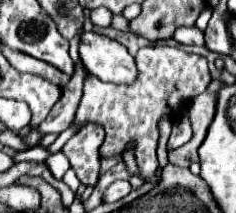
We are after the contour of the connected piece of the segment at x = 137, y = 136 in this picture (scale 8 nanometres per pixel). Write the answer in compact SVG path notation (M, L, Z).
M155 45L143 47L135 55L137 71L135 83L131 85L115 85L103 83L93 75L85 75L83 83L83 99L75 115L75 123L99 123L105 127L105 143L101 145L101 155L111 157L115 153L125 153L125 145L135 139L135 157L141 169L141 175L151 177L157 167L157 139L159 139L159 119L163 115L177 117L191 99L195 99L201 91L211 83L211 75L207 69L207 59L195 53L185 53L177 47Z

